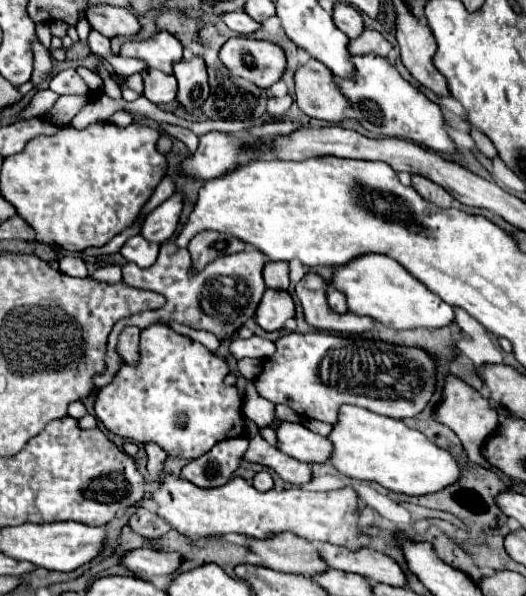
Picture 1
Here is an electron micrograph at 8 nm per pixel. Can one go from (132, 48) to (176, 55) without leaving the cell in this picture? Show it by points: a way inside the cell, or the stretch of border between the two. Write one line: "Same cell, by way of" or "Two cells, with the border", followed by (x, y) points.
Same cell, by way of (140, 46)

